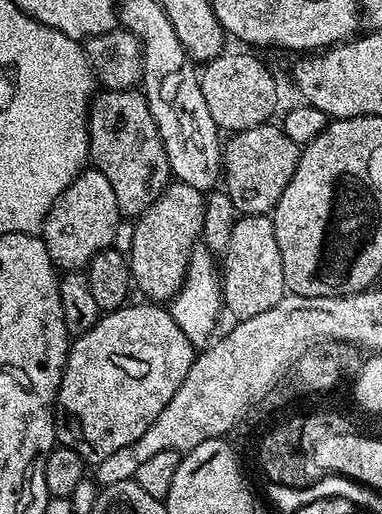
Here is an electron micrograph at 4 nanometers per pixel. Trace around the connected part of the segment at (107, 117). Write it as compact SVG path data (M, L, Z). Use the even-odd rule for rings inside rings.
M137 88L98 93L87 110L87 129L92 165L115 188L117 209L126 219L140 218L171 182L167 152L144 93Z

